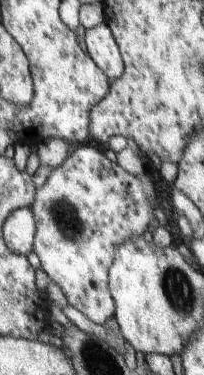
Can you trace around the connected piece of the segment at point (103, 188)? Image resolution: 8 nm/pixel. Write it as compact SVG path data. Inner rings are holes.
M80 144L69 154L63 165L54 169L42 187L36 191L36 199L31 207L36 215L37 233L34 252L41 268L62 290L68 303L97 325L107 325L115 319L116 303L110 289L110 269L115 263L117 249L135 235L148 235L149 223L155 218L153 205L159 201L153 181L147 175L137 177L127 173L119 162L113 162L105 151L97 147Z

